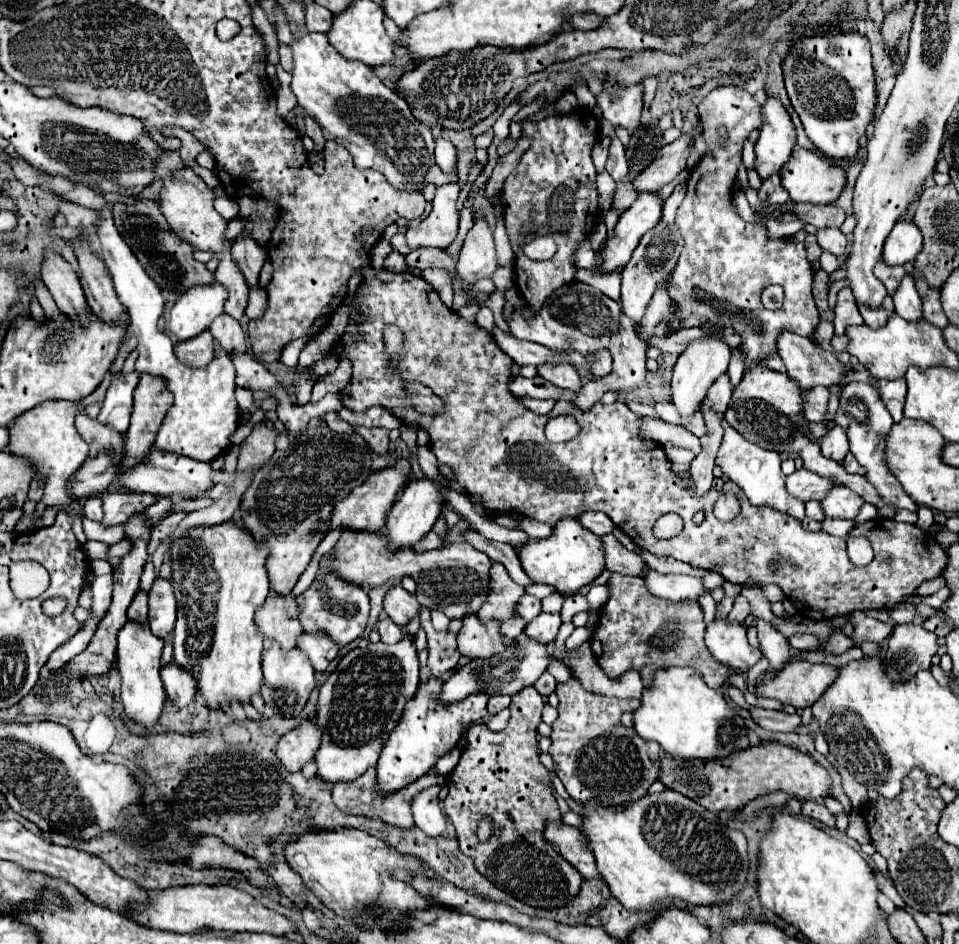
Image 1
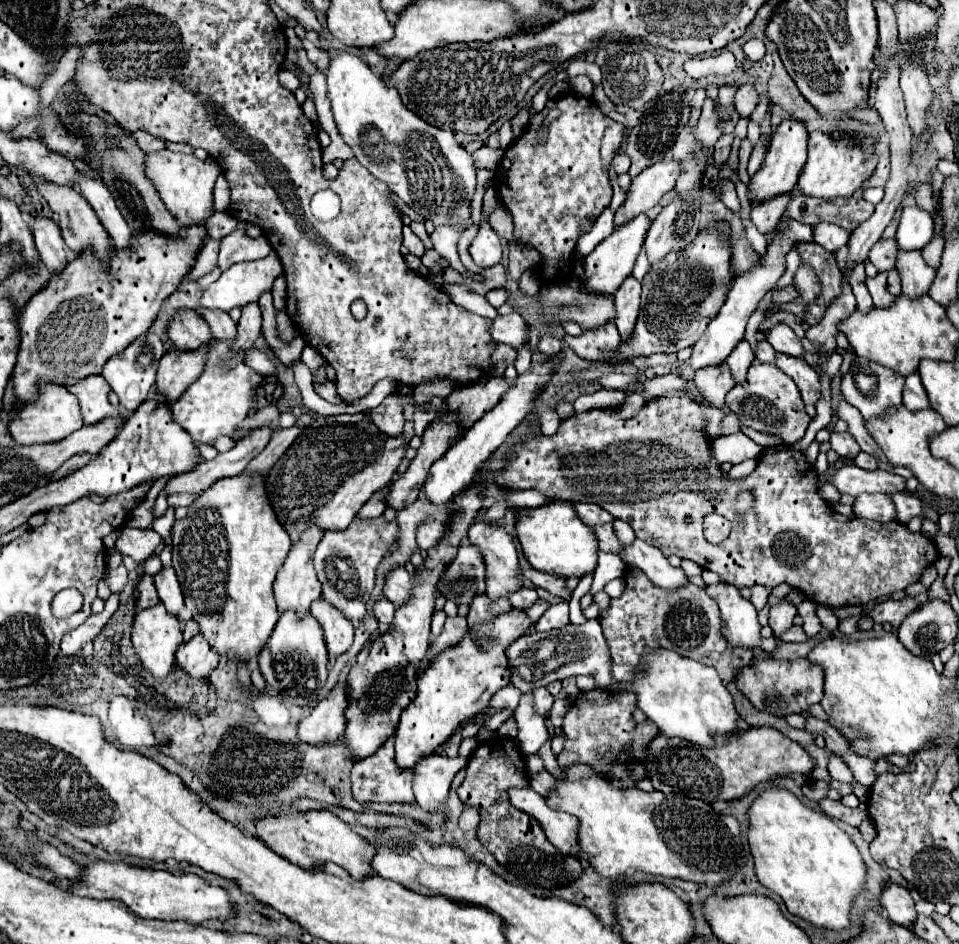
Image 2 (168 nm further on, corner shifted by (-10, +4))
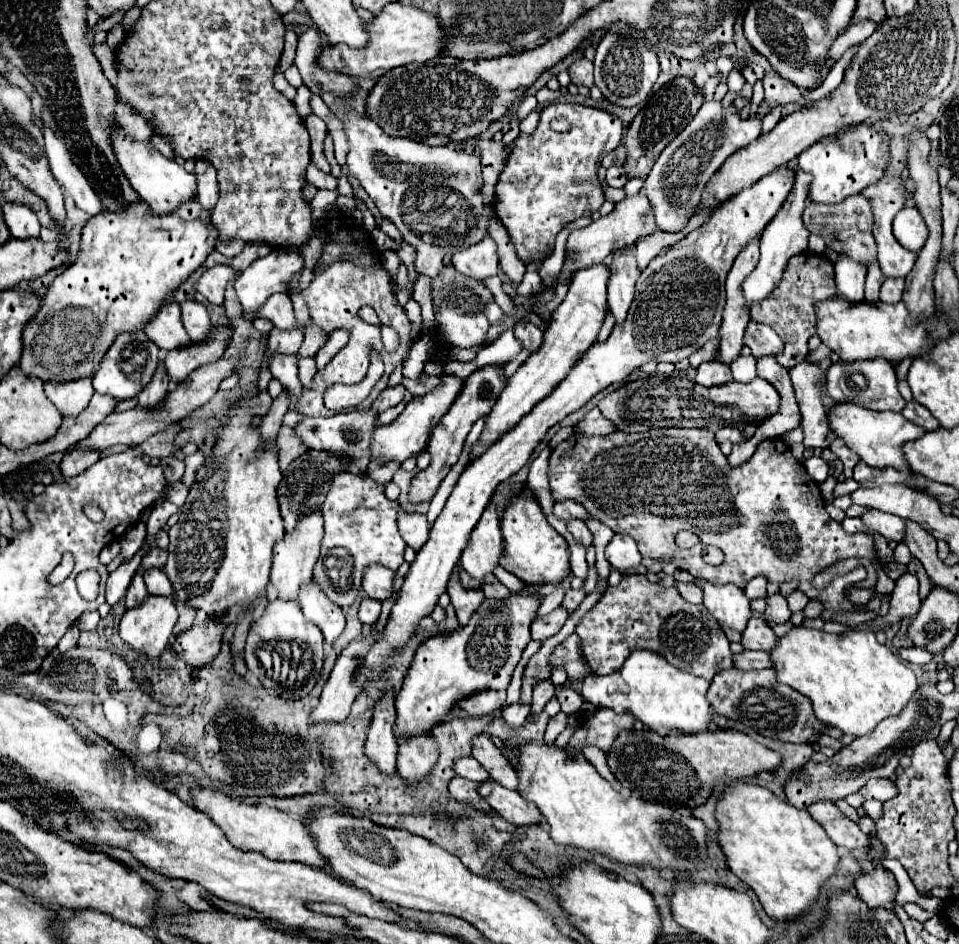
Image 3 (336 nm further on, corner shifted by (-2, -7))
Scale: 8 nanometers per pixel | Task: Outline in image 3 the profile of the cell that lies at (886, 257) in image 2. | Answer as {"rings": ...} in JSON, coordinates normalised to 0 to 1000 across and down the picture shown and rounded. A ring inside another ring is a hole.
{"rings":[[[889,207],[883,209],[877,215],[871,217],[858,217],[858,215],[848,215],[844,213],[844,217],[839,219],[837,226],[837,236],[846,247],[852,247],[860,253],[862,262],[871,264],[873,268],[881,268],[883,272],[904,279],[908,274],[914,272],[914,262],[912,262],[912,253],[910,253],[910,226],[908,226],[908,217],[900,207]]]}

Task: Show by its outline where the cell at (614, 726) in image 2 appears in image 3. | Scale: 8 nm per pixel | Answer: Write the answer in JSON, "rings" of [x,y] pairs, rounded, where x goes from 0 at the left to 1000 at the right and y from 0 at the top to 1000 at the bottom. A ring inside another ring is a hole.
{"rings":[[[625,751],[618,760],[608,762],[606,770],[593,783],[591,793],[606,793],[608,789],[620,789],[627,796],[635,796],[645,774],[660,772],[662,760],[658,755],[641,755],[637,751]]]}

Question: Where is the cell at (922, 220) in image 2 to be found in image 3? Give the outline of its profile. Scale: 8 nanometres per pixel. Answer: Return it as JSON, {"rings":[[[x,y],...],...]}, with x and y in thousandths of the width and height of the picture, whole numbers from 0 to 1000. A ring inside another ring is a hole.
{"rings":[[[944,219],[933,228],[931,247],[935,255],[948,266],[958,266],[967,255],[967,238],[954,219]]]}

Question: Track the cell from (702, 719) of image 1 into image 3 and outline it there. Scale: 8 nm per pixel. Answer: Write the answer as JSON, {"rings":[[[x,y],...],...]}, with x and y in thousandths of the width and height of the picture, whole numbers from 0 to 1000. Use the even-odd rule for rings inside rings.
{"rings":[[[660,690],[645,711],[631,717],[614,715],[608,721],[606,736],[623,749],[635,749],[641,755],[658,755],[670,764],[673,770],[696,779],[698,774],[737,774],[741,766],[741,747],[735,738],[737,730],[739,721],[702,707],[689,694],[681,690]]]}

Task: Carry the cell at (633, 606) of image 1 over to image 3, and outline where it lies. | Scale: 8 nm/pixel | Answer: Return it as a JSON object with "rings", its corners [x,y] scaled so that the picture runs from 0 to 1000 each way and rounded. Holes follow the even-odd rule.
{"rings":[[[650,609],[648,618],[643,622],[635,622],[629,635],[608,651],[604,658],[600,671],[606,677],[608,694],[620,715],[633,715],[643,709],[648,709],[650,700],[656,696],[658,690],[662,688],[677,688],[687,694],[691,694],[700,704],[718,711],[727,717],[733,717],[737,721],[743,719],[746,713],[764,709],[764,694],[760,688],[760,677],[756,675],[754,666],[746,658],[743,651],[733,641],[723,641],[714,637],[704,622],[689,622],[679,615],[675,615],[673,609]]]}

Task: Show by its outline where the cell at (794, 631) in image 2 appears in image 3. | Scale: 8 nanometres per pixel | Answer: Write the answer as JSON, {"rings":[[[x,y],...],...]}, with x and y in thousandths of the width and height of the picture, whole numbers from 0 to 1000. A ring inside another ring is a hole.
{"rings":[[[783,656],[779,660],[779,666],[773,673],[773,683],[777,688],[789,688],[789,690],[802,690],[810,681],[810,675],[802,662],[794,656]]]}

